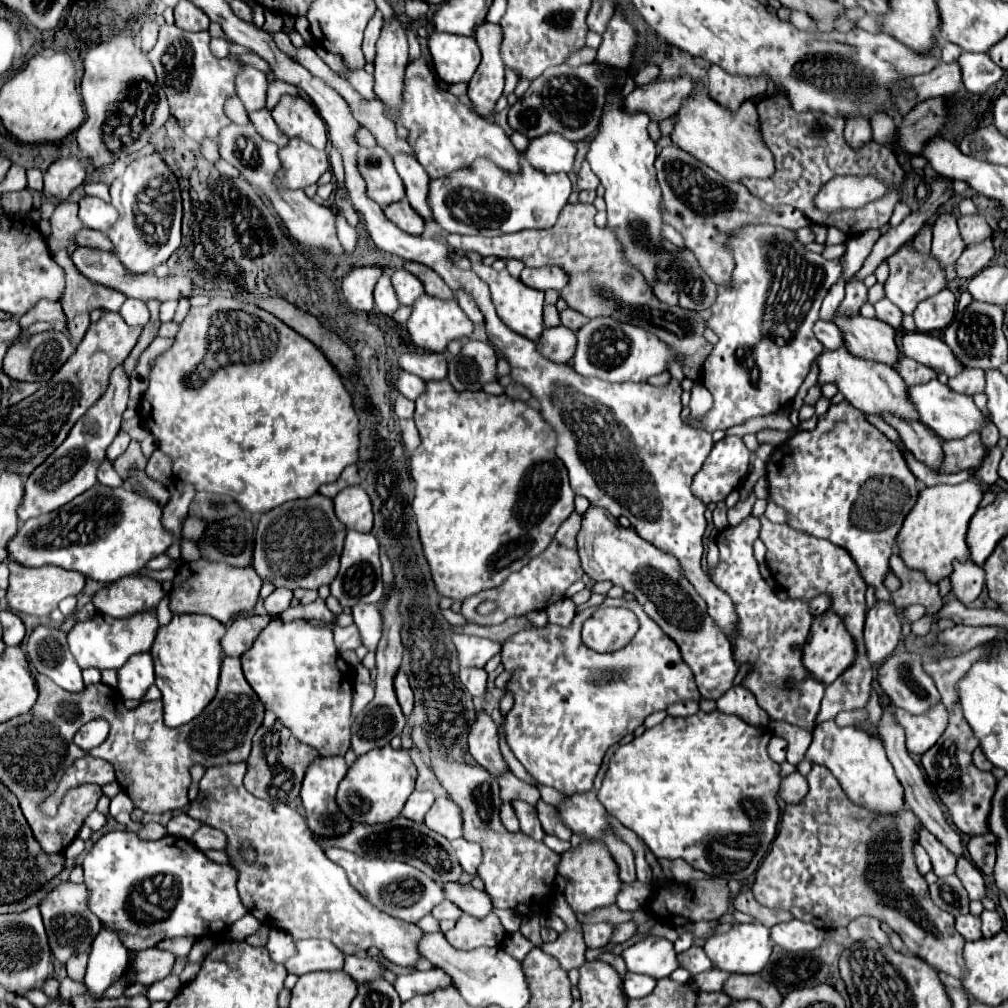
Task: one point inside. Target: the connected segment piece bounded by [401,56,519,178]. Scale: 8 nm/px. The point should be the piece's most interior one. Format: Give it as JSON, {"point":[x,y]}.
{"point":[446,135]}

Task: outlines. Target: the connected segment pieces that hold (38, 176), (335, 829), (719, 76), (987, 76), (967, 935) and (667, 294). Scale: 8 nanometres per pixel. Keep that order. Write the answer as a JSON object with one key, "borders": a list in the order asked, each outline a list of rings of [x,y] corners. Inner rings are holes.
{"borders":[[[[37,168],[27,170],[27,188],[43,192],[43,175],[44,172]]],[[[333,756],[333,758],[317,758],[313,762],[313,766],[309,766],[303,786],[301,786],[301,802],[305,808],[305,820],[309,830],[317,836],[317,838],[337,838],[341,834],[347,834],[353,828],[353,820],[345,818],[345,814],[341,814],[341,808],[337,806],[337,786],[339,782],[345,778],[347,774],[347,764],[341,756]]],[[[719,66],[709,68],[709,94],[725,108],[737,110],[743,100],[749,100],[767,90],[769,78],[765,76],[733,76]]],[[[961,52],[961,76],[963,86],[969,94],[985,94],[989,86],[999,82],[1003,76],[1003,70],[991,62],[987,54],[975,54],[975,52]]],[[[967,914],[967,916],[957,916],[957,924],[955,924],[957,932],[965,938],[965,940],[979,940],[981,938],[981,920]]],[[[657,282],[657,286],[653,288],[653,294],[661,300],[661,302],[665,302],[665,304],[677,304],[677,300],[679,300],[679,294],[677,294],[677,288],[675,288],[675,284],[663,284],[663,282]]]]}

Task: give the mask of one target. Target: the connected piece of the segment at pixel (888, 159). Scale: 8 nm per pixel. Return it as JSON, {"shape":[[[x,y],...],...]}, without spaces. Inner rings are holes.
{"shape":[[[775,92],[771,96],[765,96],[757,102],[759,112],[759,130],[761,140],[775,156],[775,172],[769,178],[741,178],[741,184],[749,188],[749,192],[757,198],[761,198],[767,204],[789,204],[803,212],[813,224],[825,224],[835,226],[847,236],[859,236],[865,230],[879,230],[885,226],[891,218],[893,206],[899,200],[899,184],[903,180],[903,170],[897,162],[897,156],[891,148],[885,148],[877,142],[867,142],[861,146],[861,150],[853,150],[849,142],[845,142],[843,128],[845,118],[843,116],[831,116],[821,114],[813,110],[805,110],[803,114],[797,114],[793,106],[789,106],[783,92]],[[839,174],[857,174],[857,176],[879,176],[887,186],[889,194],[881,200],[875,200],[867,204],[863,210],[845,210],[841,214],[825,214],[815,208],[813,196],[819,192],[819,188]]]}

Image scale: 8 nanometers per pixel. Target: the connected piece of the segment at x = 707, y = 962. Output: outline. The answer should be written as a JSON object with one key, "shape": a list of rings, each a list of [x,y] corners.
{"shape":[[[691,946],[689,950],[679,954],[679,966],[685,968],[691,976],[697,976],[697,974],[713,968],[713,962],[701,946]]]}

